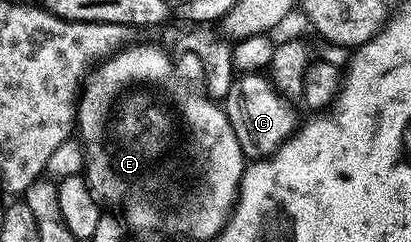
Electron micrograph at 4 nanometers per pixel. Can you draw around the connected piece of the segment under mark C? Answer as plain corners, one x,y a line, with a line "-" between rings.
244,73
233,82
229,93
222,100
224,112
238,137
238,145
252,157
275,154
297,130
293,100
280,93
271,78
264,73

